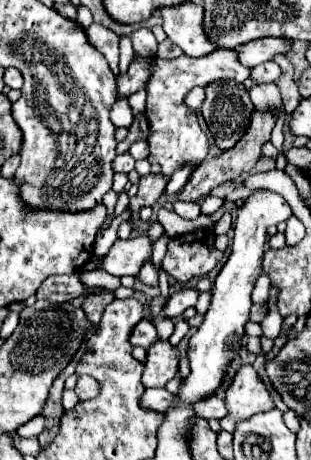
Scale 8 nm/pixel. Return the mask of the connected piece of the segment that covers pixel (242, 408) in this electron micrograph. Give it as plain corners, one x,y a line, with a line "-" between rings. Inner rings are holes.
242,365
226,391
226,407
230,413
220,421
222,429
232,433
240,419
248,419
256,413
270,411
274,401
252,365

